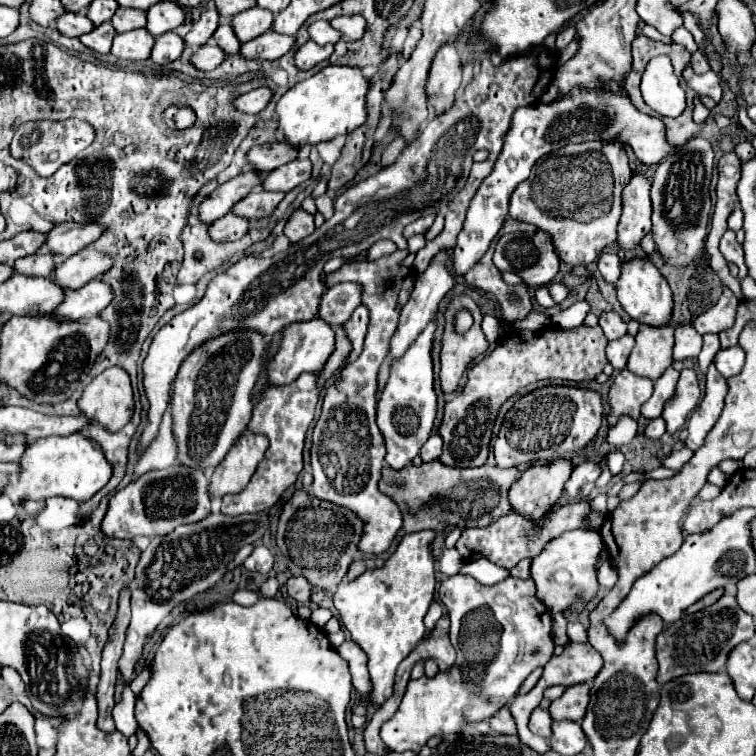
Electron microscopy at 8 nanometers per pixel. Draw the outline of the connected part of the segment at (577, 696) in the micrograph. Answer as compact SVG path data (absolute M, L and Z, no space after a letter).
M575 684L565 690L565 694L549 706L553 720L573 720L579 722L585 716L589 704L589 684Z

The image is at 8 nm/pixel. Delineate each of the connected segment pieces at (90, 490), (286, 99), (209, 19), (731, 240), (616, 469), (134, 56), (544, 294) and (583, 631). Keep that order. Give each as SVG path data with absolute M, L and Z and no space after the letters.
M75 432L71 436L49 436L29 442L19 460L15 480L9 480L7 488L3 488L3 494L7 494L13 502L43 500L51 496L65 496L75 502L85 502L97 490L101 490L109 478L111 464L103 458L103 450L99 448L99 444Z
M325 66L315 76L295 84L281 96L275 108L285 142L293 148L299 148L305 144L319 144L339 134L353 132L367 118L365 112L367 90L369 82L363 78L361 70L353 66Z
M209 6L207 10L203 10L201 18L191 26L191 30L187 32L187 36L183 38L185 44L189 48L195 48L195 50L199 46L203 46L211 38L211 34L215 32L217 22L219 22L219 14L217 14L217 10L213 6Z
M727 230L723 234L721 244L719 244L719 250L723 252L723 256L729 262L735 262L739 266L739 278L745 278L747 276L747 266L745 266L745 258L743 258L743 252L741 252L741 244L735 240L735 232L733 230Z
M612 450L607 454L607 465L613 475L620 473L625 463L625 456L620 450Z
M131 30L127 34L117 34L113 38L111 54L121 60L147 60L151 54L155 38L145 30Z
M539 287L535 289L534 299L544 308L553 307L555 305L555 301L550 296L546 287Z
M580 622L567 623L567 635L572 642L586 643L587 642L587 629Z

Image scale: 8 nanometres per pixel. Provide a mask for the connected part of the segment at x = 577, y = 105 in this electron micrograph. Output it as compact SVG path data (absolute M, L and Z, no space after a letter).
M573 88L567 96L551 102L551 104L531 104L527 108L517 108L515 110L515 116L511 118L511 128L505 136L505 142L503 142L503 150L499 154L499 158L495 160L495 166L493 166L493 172L481 182L481 186L477 188L475 196L471 198L471 204L469 204L469 210L467 210L467 218L463 222L463 230L459 232L457 236L457 246L455 246L455 254L453 254L453 266L455 266L455 276L465 276L473 264L479 262L479 258L487 252L489 244L493 242L493 238L497 236L497 232L501 230L505 218L507 218L507 212L509 212L509 198L511 198L511 192L517 188L517 184L521 184L523 180L529 178L529 172L533 168L533 164L553 152L553 150L559 150L567 144L575 144L575 142L587 142L587 140L599 140L599 142L621 142L621 144L629 144L635 152L635 156L647 164L647 166L653 166L653 164L659 164L665 156L669 156L675 148L671 148L671 144L667 144L667 138L665 138L665 124L663 120L659 120L657 116L649 116L649 114L643 114L639 112L633 104L631 104L631 98L627 96L625 88L621 88L621 92L611 92L611 90L603 90L603 88Z

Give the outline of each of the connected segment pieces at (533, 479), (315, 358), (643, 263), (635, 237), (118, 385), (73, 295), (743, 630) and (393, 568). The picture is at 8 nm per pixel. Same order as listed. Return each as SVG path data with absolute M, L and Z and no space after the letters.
M555 460L547 466L525 470L509 490L511 508L533 520L545 516L563 494L563 484L569 480L571 470L573 466L567 460Z
M313 318L309 322L291 322L289 326L285 326L281 330L281 334L283 334L283 338L279 342L279 350L275 352L275 356L269 358L269 362L265 366L265 370L267 370L265 388L269 388L269 386L285 386L285 384L295 382L299 378L299 374L303 374L303 372L319 372L319 370L323 370L327 358L335 350L335 332L321 318Z
M635 258L625 262L623 266L623 276L619 278L617 286L617 298L623 306L623 310L637 320L639 324L647 324L647 326L669 326L671 324L671 316L673 316L673 296L671 296L671 288L667 284L667 280L661 276L661 272L653 266L651 260L647 258Z
M633 174L623 190L623 214L617 228L617 244L623 252L639 246L643 236L651 230L651 200L649 180L643 174Z
M107 368L83 390L77 406L83 416L109 432L121 430L133 416L133 388L127 372Z
M95 278L95 280L87 282L83 288L67 290L63 304L59 304L59 308L55 308L55 316L61 316L65 320L97 316L111 300L113 300L111 286Z
M725 592L713 606L695 614L685 614L673 626L669 626L657 636L657 660L659 660L657 682L665 684L673 678L693 672L721 672L727 662L727 654L739 642L749 640L753 634L755 634L753 616L739 608L735 594Z
M433 530L405 534L383 568L369 570L353 582L347 582L343 588L339 584L333 596L345 628L369 658L367 668L373 682L371 702L375 706L381 706L391 696L397 666L425 634L423 618L435 600L435 558L431 554L435 536L437 532Z

